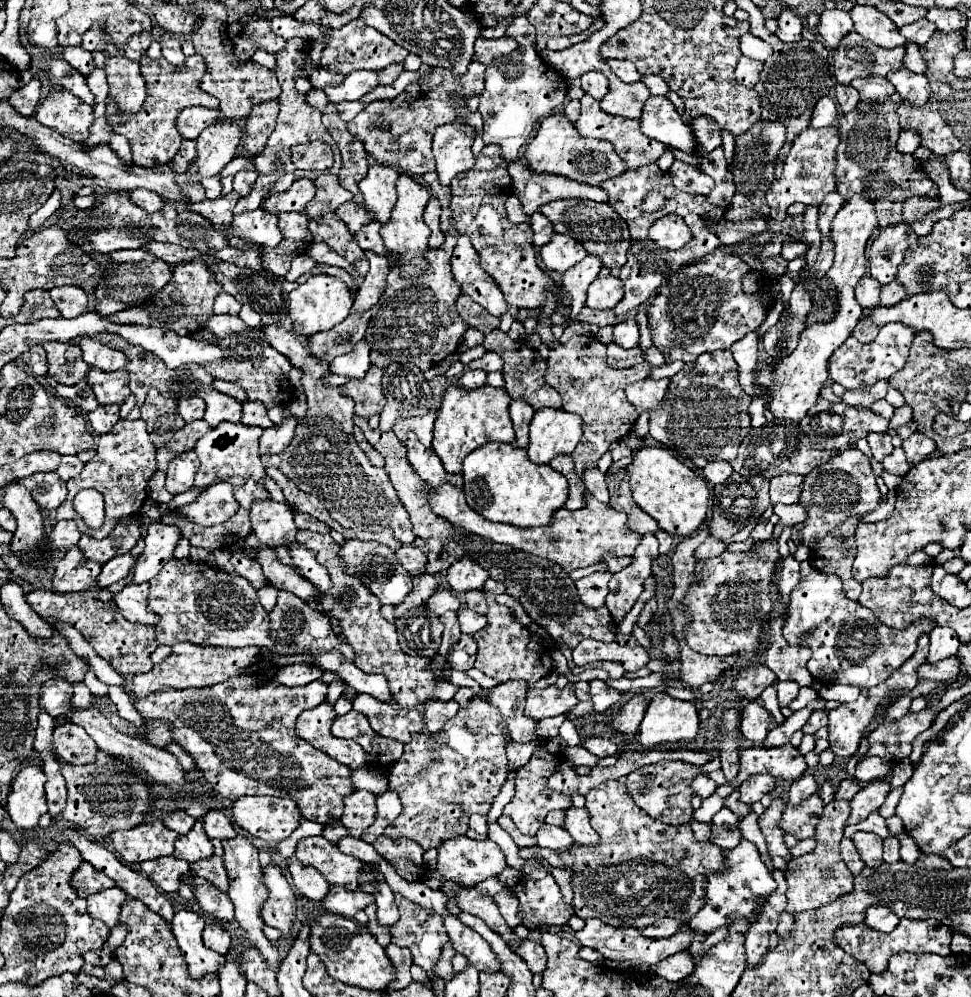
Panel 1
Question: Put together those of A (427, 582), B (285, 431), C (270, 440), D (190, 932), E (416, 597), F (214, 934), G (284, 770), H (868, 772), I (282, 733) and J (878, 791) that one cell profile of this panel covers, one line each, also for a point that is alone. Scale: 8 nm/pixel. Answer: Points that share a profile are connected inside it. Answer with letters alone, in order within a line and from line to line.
A E
B C
D
F
G I
H
J

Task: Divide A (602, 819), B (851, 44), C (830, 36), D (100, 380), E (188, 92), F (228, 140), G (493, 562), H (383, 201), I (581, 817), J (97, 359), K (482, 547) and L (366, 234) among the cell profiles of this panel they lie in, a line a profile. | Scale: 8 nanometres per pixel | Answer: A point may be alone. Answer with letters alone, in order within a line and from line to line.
A
B
C
D
E
F
G K
H
I
J
L

